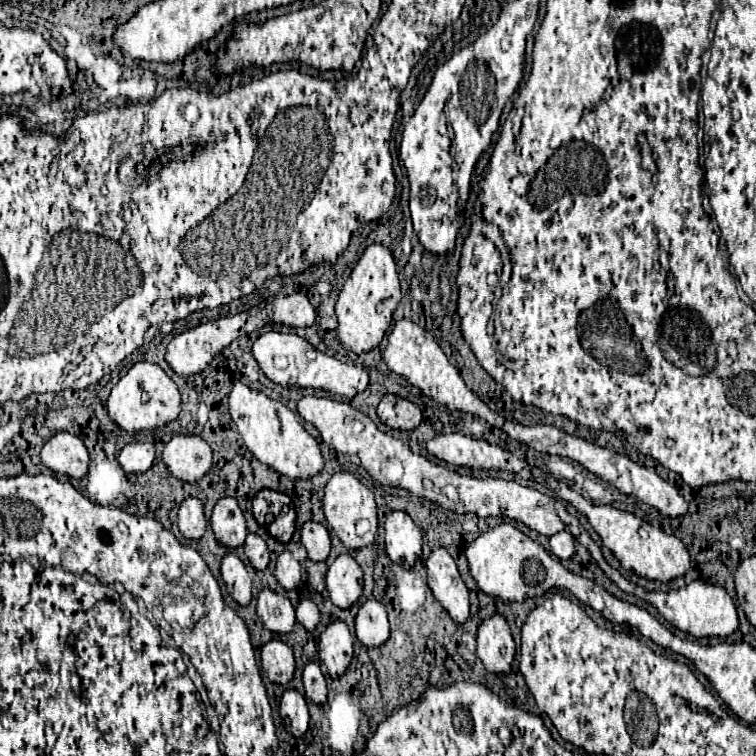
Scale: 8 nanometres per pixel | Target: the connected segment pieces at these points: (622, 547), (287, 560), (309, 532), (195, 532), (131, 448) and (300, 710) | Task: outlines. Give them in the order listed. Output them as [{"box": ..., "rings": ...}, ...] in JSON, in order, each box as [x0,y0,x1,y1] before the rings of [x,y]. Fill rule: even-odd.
[{"box":[548,477,690,581],"rings":[[[548,477],[548,483],[550,483],[550,487],[554,485],[554,493],[558,499],[568,501],[570,505],[574,505],[578,511],[582,511],[588,517],[590,525],[600,535],[602,543],[618,557],[618,561],[622,563],[624,569],[630,569],[646,579],[656,579],[656,581],[670,581],[670,579],[682,577],[688,571],[688,567],[690,567],[688,547],[676,535],[668,535],[662,527],[654,527],[654,525],[638,519],[634,513],[620,511],[610,505],[594,505],[592,501],[584,499],[578,491],[574,491],[564,481],[556,481],[556,479]]]},{"box":[274,551,302,591],"rings":[[[284,551],[278,561],[276,561],[276,571],[274,571],[278,583],[290,591],[290,589],[296,589],[300,585],[300,579],[302,579],[302,567],[298,563],[298,559],[290,553],[290,551]]]},{"box":[302,521,330,561],"rings":[[[306,521],[302,527],[302,545],[312,561],[324,561],[330,551],[330,533],[322,523]]]},{"box":[178,497,206,539],"rings":[[[188,497],[182,501],[178,511],[178,525],[180,533],[186,539],[200,539],[206,531],[206,517],[204,517],[204,505],[198,497]]]},{"box":[118,443,154,473],"rings":[[[128,443],[118,455],[120,465],[126,473],[144,473],[154,463],[154,445],[152,443]]]},{"box":[280,689,308,737],"rings":[[[286,689],[280,699],[280,717],[290,735],[302,737],[308,729],[308,707],[304,695],[296,689]]]}]

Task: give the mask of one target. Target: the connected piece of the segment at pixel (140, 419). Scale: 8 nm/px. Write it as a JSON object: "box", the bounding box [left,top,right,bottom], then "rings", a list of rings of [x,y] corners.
{"box":[108,361,180,431],"rings":[[[140,361],[120,377],[108,397],[108,415],[124,431],[144,431],[170,423],[180,413],[180,391],[176,383],[156,363]]]}

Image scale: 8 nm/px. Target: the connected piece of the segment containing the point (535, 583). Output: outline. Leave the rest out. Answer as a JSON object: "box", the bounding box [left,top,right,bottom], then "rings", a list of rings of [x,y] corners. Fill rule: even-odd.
{"box":[466,523,562,601],"rings":[[[500,523],[474,539],[466,549],[466,559],[478,587],[504,601],[524,601],[526,597],[542,597],[550,589],[562,589],[560,559],[510,523]]]}

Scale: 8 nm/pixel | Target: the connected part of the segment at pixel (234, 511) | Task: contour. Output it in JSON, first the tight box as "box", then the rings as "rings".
{"box":[212,497,248,549],"rings":[[[222,497],[214,511],[212,511],[212,529],[220,545],[234,549],[244,543],[248,531],[246,531],[246,519],[244,513],[234,497]]]}

